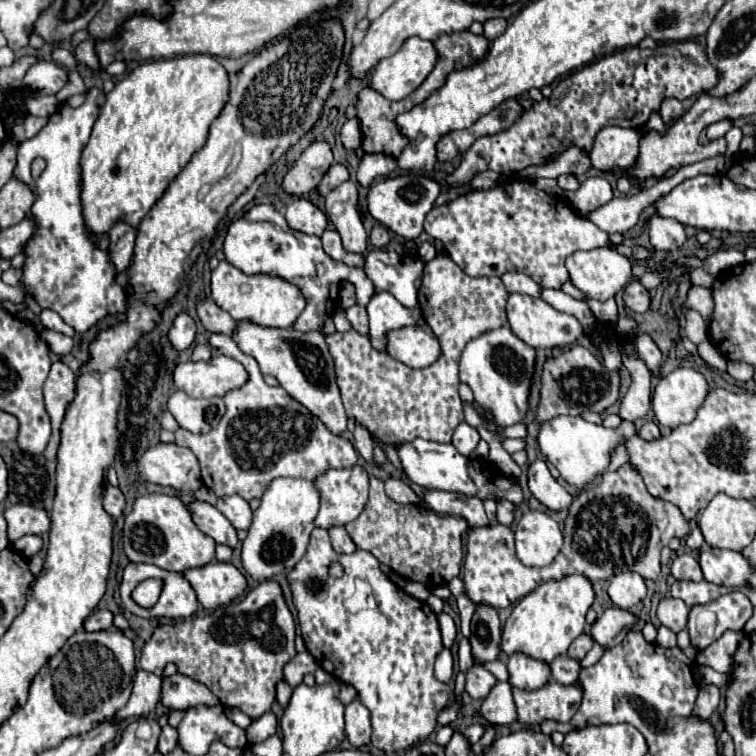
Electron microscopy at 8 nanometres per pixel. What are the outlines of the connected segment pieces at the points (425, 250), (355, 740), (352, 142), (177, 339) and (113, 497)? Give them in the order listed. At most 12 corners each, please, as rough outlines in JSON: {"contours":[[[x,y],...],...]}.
{"contours":[[[433,242],[419,244],[419,258],[423,262],[437,256]],[[347,704],[345,732],[353,748],[371,742],[371,714]],[[349,118],[343,124],[341,140],[347,150],[361,144],[361,122]],[[179,312],[169,328],[175,350],[195,344],[197,324]],[[105,486],[103,508],[113,518],[123,514],[125,498],[119,488]]]}

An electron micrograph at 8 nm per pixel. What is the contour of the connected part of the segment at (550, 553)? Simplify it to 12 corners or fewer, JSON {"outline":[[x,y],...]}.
{"outline":[[541,510],[515,528],[517,558],[547,566],[559,554],[559,524]]}

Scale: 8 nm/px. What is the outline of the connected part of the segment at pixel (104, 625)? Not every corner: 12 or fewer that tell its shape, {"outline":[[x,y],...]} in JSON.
{"outline":[[95,610],[85,620],[87,632],[113,628],[113,614],[109,610]]}

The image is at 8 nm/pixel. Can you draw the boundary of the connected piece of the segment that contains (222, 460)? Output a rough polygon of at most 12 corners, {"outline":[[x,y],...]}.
{"outline":[[227,334],[217,354],[249,382],[209,434],[177,428],[217,498],[261,498],[273,478],[315,480],[359,454]]}

